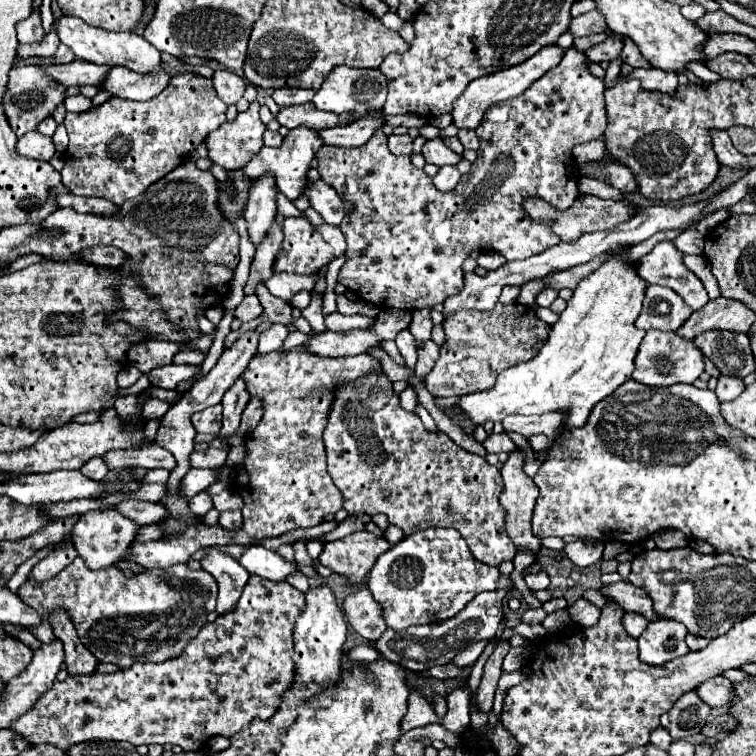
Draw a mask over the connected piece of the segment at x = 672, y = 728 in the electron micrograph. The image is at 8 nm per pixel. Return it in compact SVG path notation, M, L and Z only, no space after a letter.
M690 690L680 700L660 716L660 724L670 732L674 740L694 738L702 732L706 718L710 714L710 706L700 700L700 696Z

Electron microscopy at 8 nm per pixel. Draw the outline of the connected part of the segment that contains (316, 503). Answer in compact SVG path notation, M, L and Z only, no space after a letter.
M296 346L288 352L280 348L276 352L256 354L242 374L242 380L248 394L262 400L264 416L256 430L246 436L248 456L244 464L238 466L236 478L232 480L236 492L246 490L238 492L244 500L242 528L226 531L219 524L208 526L198 523L189 526L184 536L160 536L160 528L156 528L156 524L144 526L144 532L140 532L132 546L136 548L136 562L148 570L168 568L186 562L198 548L204 546L256 544L262 538L280 536L294 528L316 526L326 514L338 512L342 508L342 494L326 472L326 448L322 434L336 400L336 390L368 374L384 374L380 360L370 354L324 358L314 356L304 346Z

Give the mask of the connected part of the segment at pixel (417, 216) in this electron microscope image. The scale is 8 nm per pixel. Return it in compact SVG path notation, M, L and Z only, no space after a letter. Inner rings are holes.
M570 46L566 48L558 66L548 70L536 84L504 104L496 104L484 114L484 120L476 128L480 138L478 158L472 164L468 176L462 176L460 184L444 194L424 170L410 162L410 156L396 156L388 150L386 134L376 130L374 136L360 148L332 148L322 146L316 152L318 172L344 202L344 220L340 224L346 236L346 262L338 274L338 282L354 292L362 302L374 304L382 310L418 310L442 304L448 296L460 292L464 282L462 264L474 250L494 250L506 260L524 260L536 256L550 246L558 244L560 238L542 224L530 222L522 212L522 200L528 196L540 196L552 202L556 208L568 208L578 196L578 168L574 166L572 148L576 144L602 138L606 116L602 92L606 90L604 80L596 78L588 70L588 56Z

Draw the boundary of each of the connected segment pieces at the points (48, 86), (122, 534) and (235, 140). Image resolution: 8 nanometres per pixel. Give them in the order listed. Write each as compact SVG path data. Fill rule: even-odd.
M18 66L10 70L10 80L2 96L2 106L14 134L22 136L24 132L36 130L40 120L44 120L44 116L50 116L62 100L64 100L64 86L56 84L50 76L46 76L42 72L42 66Z
M90 510L78 518L76 526L72 528L70 540L78 556L82 556L84 562L88 564L88 568L100 570L100 568L108 568L116 564L124 556L124 552L136 538L136 528L138 528L136 522L120 516L116 510Z
M252 102L246 112L240 112L232 122L224 122L206 138L208 156L224 170L244 168L248 160L264 146L262 134L266 130L258 116L258 102Z

